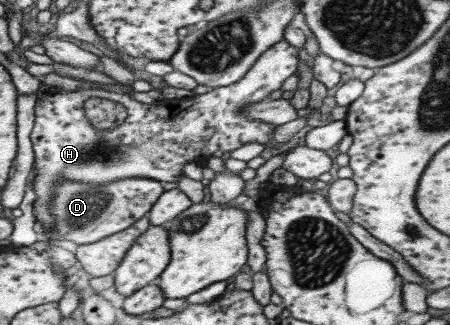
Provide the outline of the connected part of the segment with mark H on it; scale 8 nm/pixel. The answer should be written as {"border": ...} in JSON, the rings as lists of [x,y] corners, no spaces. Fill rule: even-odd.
{"border":[[[280,40],[254,62],[242,79],[230,86],[221,86],[185,99],[163,99],[156,104],[144,104],[124,92],[106,89],[68,91],[49,87],[44,99],[36,103],[35,121],[30,133],[35,154],[33,185],[38,197],[33,202],[33,208],[41,233],[40,240],[48,246],[50,242],[56,242],[50,235],[54,230],[50,202],[57,194],[54,188],[64,180],[82,184],[90,182],[94,186],[104,186],[124,178],[178,182],[178,178],[185,176],[184,166],[188,162],[202,163],[218,150],[231,153],[250,142],[269,143],[276,125],[260,119],[248,119],[240,112],[248,104],[276,96],[281,92],[284,80],[297,74],[299,57],[293,47],[288,41]],[[92,96],[120,102],[128,113],[122,125],[112,129],[94,127],[84,113],[84,102]]]}

